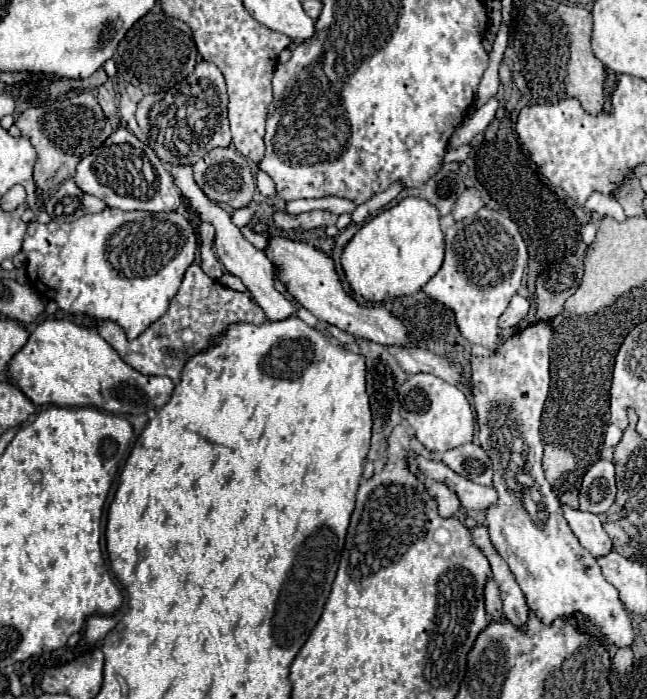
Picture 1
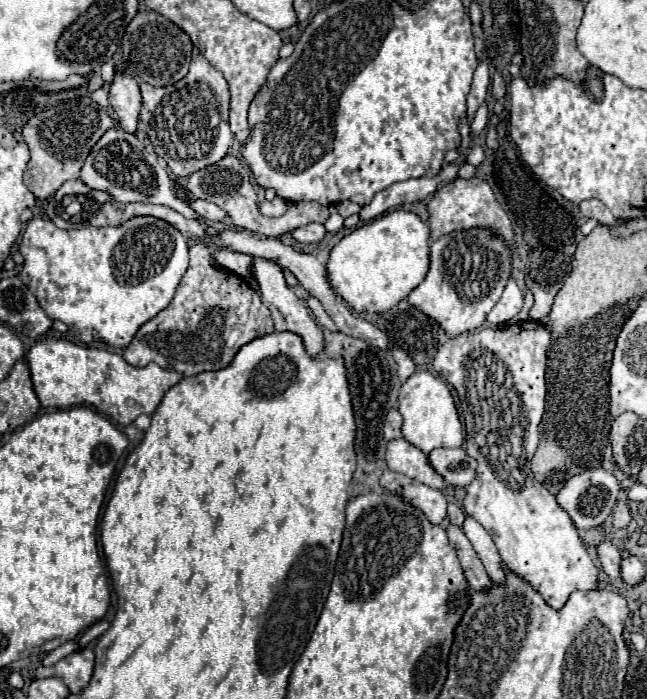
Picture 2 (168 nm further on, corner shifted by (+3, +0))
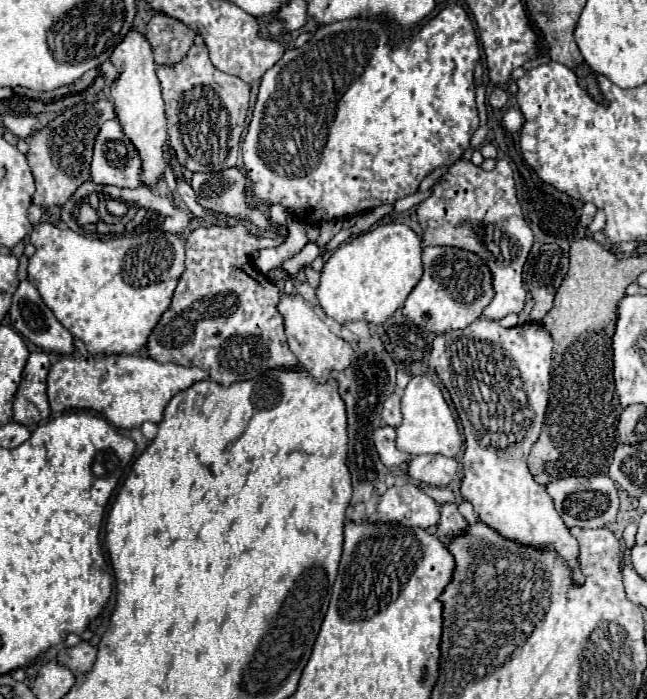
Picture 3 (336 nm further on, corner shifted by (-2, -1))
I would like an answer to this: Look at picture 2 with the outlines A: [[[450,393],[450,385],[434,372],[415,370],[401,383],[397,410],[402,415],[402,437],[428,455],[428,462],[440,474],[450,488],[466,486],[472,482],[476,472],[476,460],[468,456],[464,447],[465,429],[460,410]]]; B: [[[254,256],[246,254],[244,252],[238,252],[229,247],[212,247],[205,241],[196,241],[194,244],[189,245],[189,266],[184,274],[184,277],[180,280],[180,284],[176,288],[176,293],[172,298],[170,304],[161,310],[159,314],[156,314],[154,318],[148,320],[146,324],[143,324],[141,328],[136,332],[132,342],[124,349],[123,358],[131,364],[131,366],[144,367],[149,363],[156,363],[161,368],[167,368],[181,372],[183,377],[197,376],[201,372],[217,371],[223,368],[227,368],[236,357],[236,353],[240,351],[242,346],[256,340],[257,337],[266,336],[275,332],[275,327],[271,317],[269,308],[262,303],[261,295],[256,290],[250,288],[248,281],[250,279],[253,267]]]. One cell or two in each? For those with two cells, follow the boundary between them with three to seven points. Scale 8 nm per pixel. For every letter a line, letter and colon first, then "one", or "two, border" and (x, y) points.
A: two, border (463, 446), (437, 447), (428, 454)
B: two, border (213, 248), (211, 250), (213, 260), (225, 269), (233, 271), (247, 282)

